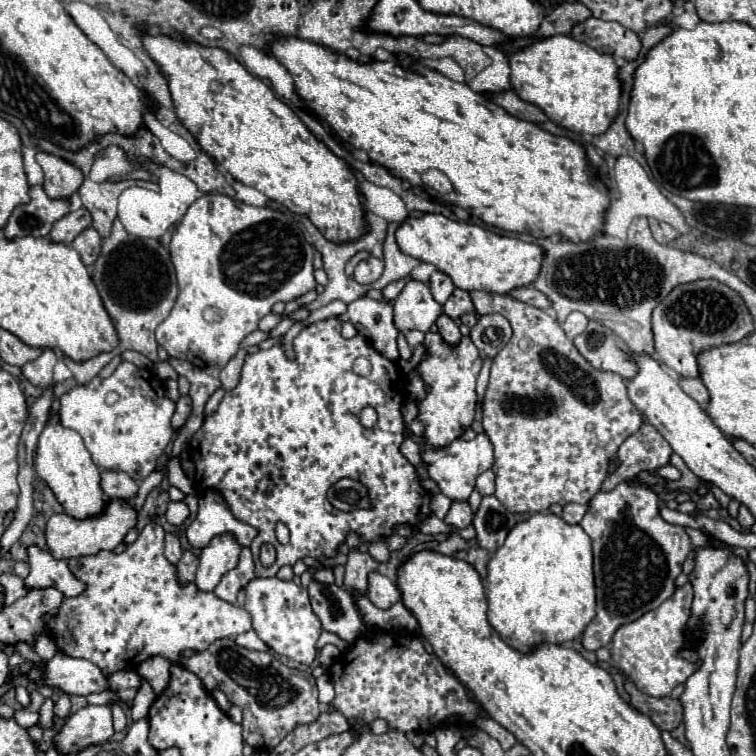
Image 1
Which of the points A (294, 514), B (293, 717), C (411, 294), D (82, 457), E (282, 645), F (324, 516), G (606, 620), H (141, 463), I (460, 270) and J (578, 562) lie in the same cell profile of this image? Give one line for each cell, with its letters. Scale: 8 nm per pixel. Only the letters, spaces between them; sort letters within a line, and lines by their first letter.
A F
B
C
D
E
G
H
I
J

